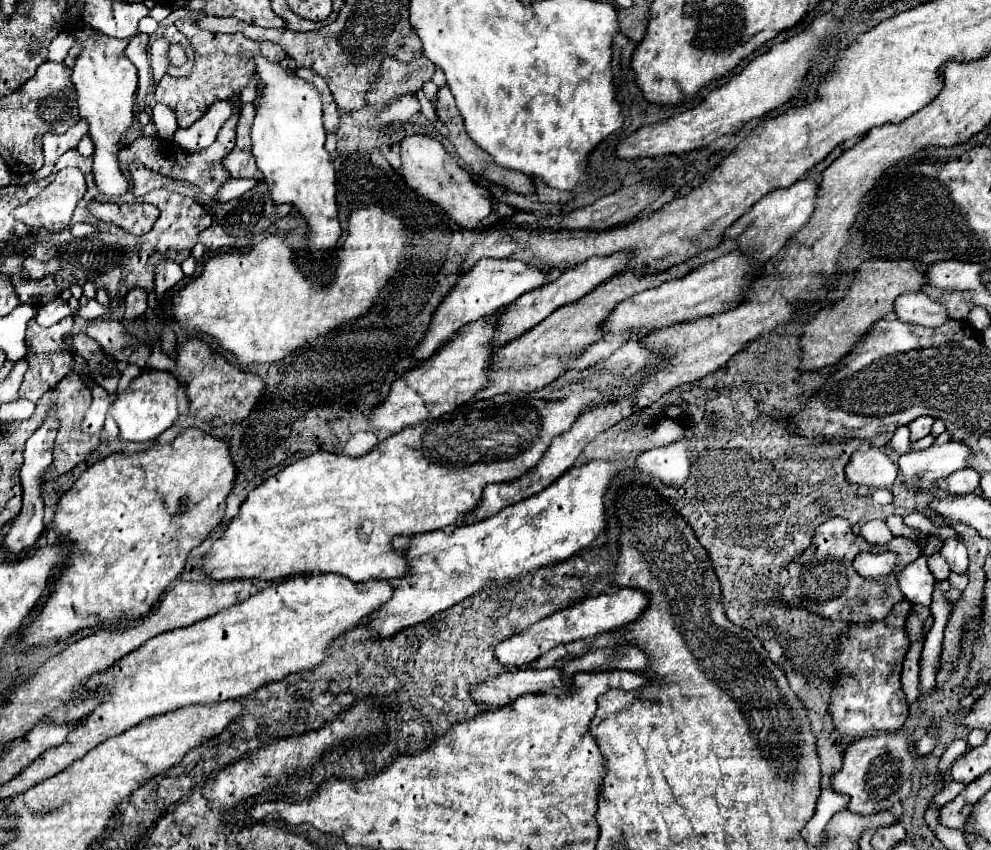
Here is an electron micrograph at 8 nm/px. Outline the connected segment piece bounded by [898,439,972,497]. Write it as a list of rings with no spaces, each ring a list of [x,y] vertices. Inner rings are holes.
[[[950,439],[944,445],[930,445],[928,449],[900,455],[898,467],[908,491],[932,497],[938,489],[936,481],[968,467],[970,455],[972,449],[966,443]]]

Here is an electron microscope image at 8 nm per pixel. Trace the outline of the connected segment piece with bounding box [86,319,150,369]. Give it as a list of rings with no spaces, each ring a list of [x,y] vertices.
[[[112,319],[88,321],[86,335],[98,341],[98,345],[116,361],[134,363],[142,369],[150,357],[150,347],[134,341],[126,331],[122,331],[122,325],[118,321]]]

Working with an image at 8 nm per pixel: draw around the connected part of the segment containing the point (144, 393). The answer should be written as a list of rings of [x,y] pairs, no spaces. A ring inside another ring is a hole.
[[[142,371],[140,377],[132,379],[126,391],[122,391],[112,403],[112,415],[118,423],[120,437],[134,443],[152,443],[174,425],[178,417],[178,389],[180,383],[168,371]]]

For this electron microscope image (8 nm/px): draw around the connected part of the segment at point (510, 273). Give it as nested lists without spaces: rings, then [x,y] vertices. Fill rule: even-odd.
[[[480,259],[468,273],[464,273],[460,277],[460,281],[452,289],[452,293],[436,309],[436,313],[430,321],[428,333],[424,335],[424,339],[418,343],[418,347],[414,351],[414,359],[426,361],[428,357],[432,357],[432,353],[442,343],[446,343],[446,339],[450,341],[468,321],[476,321],[480,317],[490,317],[490,315],[502,311],[504,307],[512,305],[526,291],[538,289],[544,283],[548,283],[548,273],[544,273],[536,267],[530,267],[522,261],[516,261],[516,259]]]

